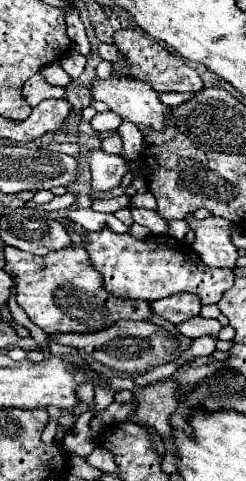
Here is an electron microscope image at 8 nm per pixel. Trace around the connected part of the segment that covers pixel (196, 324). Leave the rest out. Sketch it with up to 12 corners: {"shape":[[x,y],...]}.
{"shape":[[201,316],[176,327],[180,335],[199,338],[209,334],[217,338],[219,320],[205,320]]}

